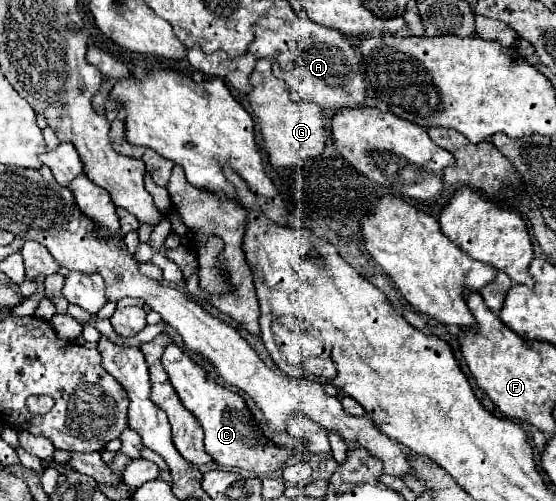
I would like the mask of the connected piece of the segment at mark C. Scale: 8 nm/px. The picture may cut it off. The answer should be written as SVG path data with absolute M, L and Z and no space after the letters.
M170 343L164 349L162 355L162 365L170 377L170 383L174 385L178 397L186 405L188 411L196 415L200 425L204 427L206 433L206 451L208 455L222 467L232 467L232 469L246 469L252 473L274 473L280 469L290 457L294 457L294 449L274 445L268 437L264 437L260 425L252 417L250 409L246 407L244 399L218 385L214 379L208 377L206 369L194 363L178 345Z

